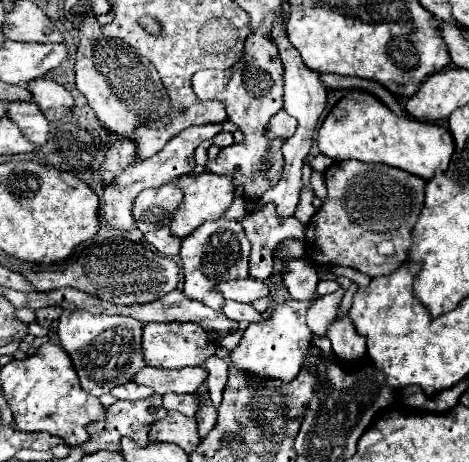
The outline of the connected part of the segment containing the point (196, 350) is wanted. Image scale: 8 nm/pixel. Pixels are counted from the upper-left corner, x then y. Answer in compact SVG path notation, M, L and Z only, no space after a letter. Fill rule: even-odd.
M148 323L142 333L142 357L146 365L164 369L182 369L186 365L194 367L214 355L214 345L210 345L208 333L196 323Z

